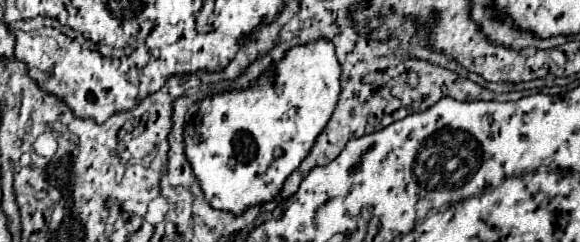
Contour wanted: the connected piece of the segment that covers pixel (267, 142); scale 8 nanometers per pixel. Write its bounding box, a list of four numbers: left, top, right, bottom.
[184,39,340,215]

